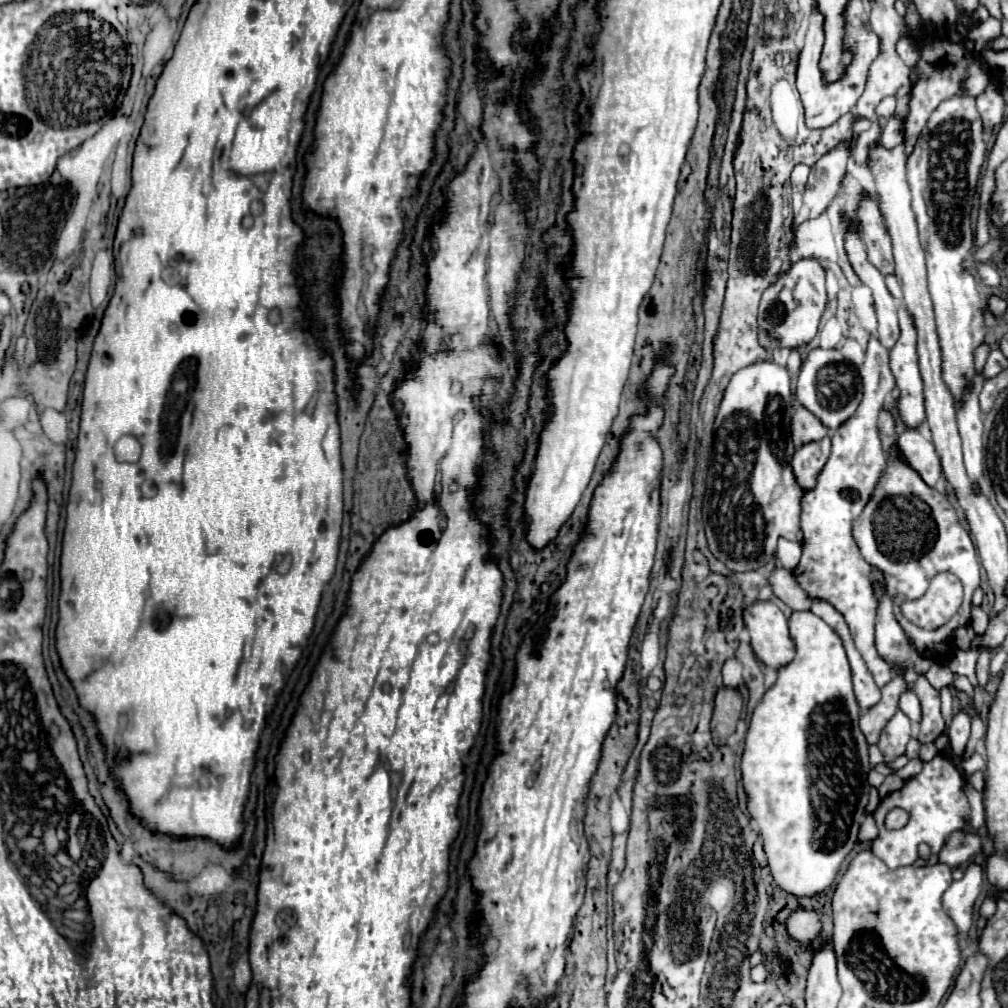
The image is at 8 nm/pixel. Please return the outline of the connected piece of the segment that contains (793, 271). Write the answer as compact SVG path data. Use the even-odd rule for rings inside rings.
M802 258L796 264L792 264L792 268L762 294L758 312L760 330L768 332L772 338L778 340L776 348L798 348L802 344L808 344L818 332L818 324L826 302L826 270L816 258Z

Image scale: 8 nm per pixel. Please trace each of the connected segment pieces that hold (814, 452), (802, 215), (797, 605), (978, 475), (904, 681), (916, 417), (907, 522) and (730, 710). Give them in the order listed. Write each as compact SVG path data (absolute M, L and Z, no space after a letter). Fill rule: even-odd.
M822 438L818 442L808 442L800 446L792 458L792 470L796 474L796 484L808 492L816 486L816 478L830 456L830 438Z
M852 142L834 148L832 152L824 154L810 172L806 190L804 190L804 206L802 210L794 216L794 232L798 230L798 226L806 220L812 220L816 216L820 216L826 206L832 202L832 198L836 196L842 176L846 172L846 162L850 158L850 150L852 150Z
M774 568L774 572L768 578L768 584L770 584L774 596L780 598L792 610L810 610L812 600L796 584L796 580L792 578L792 572L788 572L786 568Z
M976 376L974 388L964 396L964 404L958 408L958 430L962 436L962 450L964 450L964 464L968 478L972 480L974 488L980 488L980 480L984 476L984 444L982 444L982 414L978 406L978 392L982 386L982 378Z
M896 674L884 688L882 688L882 698L876 706L868 708L862 716L860 716L860 730L864 732L868 744L876 744L880 738L880 730L884 730L884 726L888 724L888 718L892 718L892 714L896 714L894 710L898 708L898 700L900 694L904 690L912 690L914 682L908 680L906 676Z
M902 306L898 310L900 320L900 338L890 350L890 368L900 388L898 410L908 428L918 428L924 420L924 396L922 396L922 378L918 370L916 354L916 324L908 310Z
M890 446L888 450L886 474L878 482L864 512L854 522L854 538L866 562L882 570L888 588L886 594L894 602L894 614L918 652L930 656L940 650L948 652L952 632L970 622L970 598L980 586L980 564L970 534L958 522L956 510L948 496L926 486L918 472L914 472L906 462L898 458L894 446ZM940 572L954 572L954 576L962 580L964 604L960 606L958 614L940 630L920 630L920 626L908 622L902 616L900 604L906 600L922 598L922 590L926 590L928 582Z
M720 688L716 694L716 706L712 714L712 738L718 746L726 744L728 736L736 732L736 724L742 712L742 696L738 690Z

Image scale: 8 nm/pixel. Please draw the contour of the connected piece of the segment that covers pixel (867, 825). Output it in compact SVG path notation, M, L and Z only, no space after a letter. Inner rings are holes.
M868 814L860 826L860 838L862 840L874 840L876 834L878 834L878 826L874 820L874 814Z

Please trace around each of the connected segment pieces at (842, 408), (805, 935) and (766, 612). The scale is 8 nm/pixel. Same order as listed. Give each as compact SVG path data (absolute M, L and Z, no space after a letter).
M814 348L800 370L796 382L796 398L804 408L816 414L816 418L820 418L830 430L834 430L846 420L850 420L856 414L858 404L862 402L862 380L858 368L850 360L846 360L840 350Z
M802 906L792 910L786 918L786 932L794 942L800 944L800 948L810 948L814 940L818 940L822 934L822 922L818 918L818 912Z
M756 600L742 612L750 628L754 654L770 668L780 668L794 658L794 644L788 634L788 620L772 600Z

